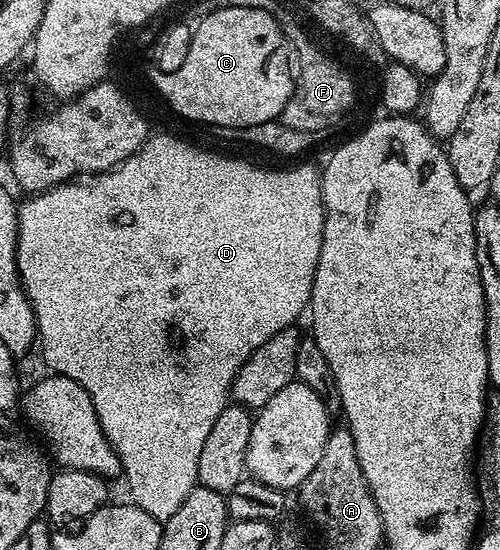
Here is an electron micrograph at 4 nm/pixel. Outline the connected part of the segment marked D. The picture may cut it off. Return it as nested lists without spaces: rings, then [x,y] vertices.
[[[168,133],[149,136],[144,146],[107,173],[73,179],[63,185],[55,185],[47,193],[37,193],[19,206],[20,222],[16,236],[16,266],[20,272],[20,284],[32,304],[36,316],[38,349],[44,352],[44,361],[53,374],[74,379],[92,396],[94,411],[104,434],[116,454],[120,456],[123,480],[128,480],[132,492],[131,504],[165,522],[186,503],[186,495],[198,482],[198,455],[214,419],[230,401],[232,380],[246,363],[246,359],[266,339],[278,335],[278,331],[293,328],[300,312],[309,308],[312,284],[318,267],[318,255],[324,242],[324,196],[320,190],[321,174],[312,165],[296,165],[293,169],[263,169],[236,157],[223,157],[208,149],[199,149],[180,137]]]

